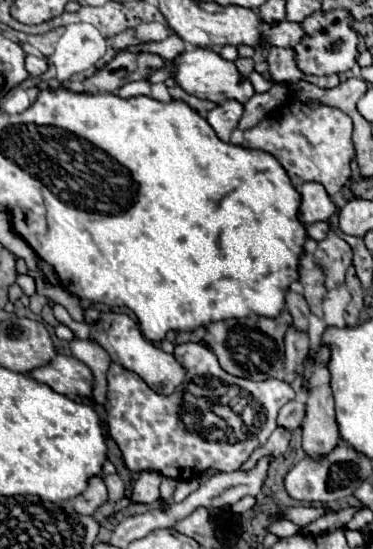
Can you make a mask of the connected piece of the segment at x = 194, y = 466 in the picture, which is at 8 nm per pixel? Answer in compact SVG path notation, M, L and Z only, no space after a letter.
M187 342L187 344L175 346L173 354L175 354L175 360L185 368L185 372L187 372L185 378L215 376L215 378L223 380L225 384L235 384L235 386L247 390L265 408L267 420L257 430L257 434L253 434L251 438L247 438L243 442L229 444L229 442L203 440L199 434L189 432L183 426L183 422L179 418L177 392L171 394L171 396L157 394L149 386L145 386L145 382L135 372L131 372L131 370L127 370L119 364L111 364L109 374L107 374L109 388L107 388L105 410L109 414L109 418L107 418L109 432L121 448L127 468L133 470L133 472L155 470L155 472L161 472L163 476L169 476L169 478L181 478L181 472L183 472L181 468L193 470L193 472L203 472L203 470L235 472L235 470L239 470L249 460L253 450L261 448L267 442L267 438L271 436L271 432L277 428L277 412L285 402L295 398L295 390L283 380L269 378L267 382L253 382L253 380L247 380L247 378L235 378L235 376L227 374L219 366L215 354L211 354L211 350L205 344Z

